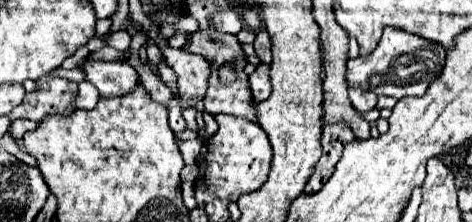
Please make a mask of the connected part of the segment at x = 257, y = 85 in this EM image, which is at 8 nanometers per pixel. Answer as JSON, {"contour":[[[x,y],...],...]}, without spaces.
{"contour":[[[259,63],[255,73],[249,75],[249,83],[251,83],[255,103],[267,99],[271,95],[270,65]]]}

